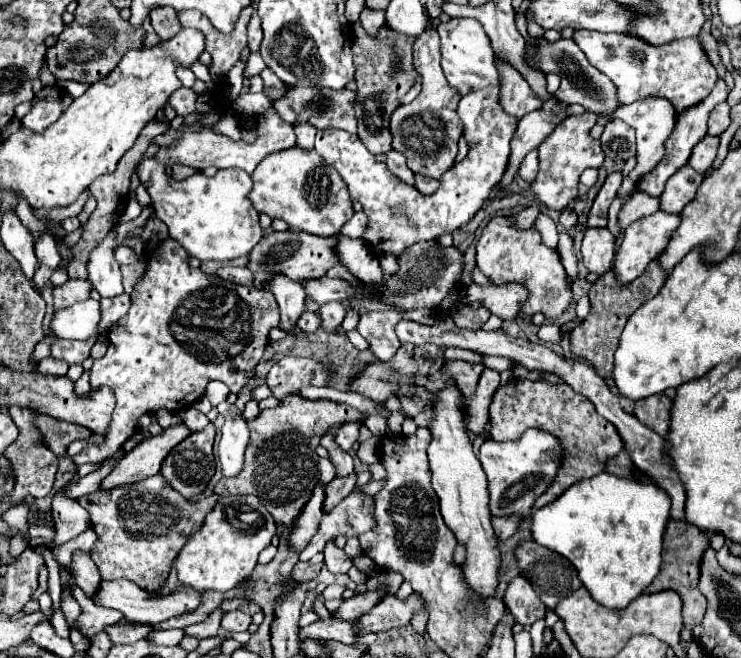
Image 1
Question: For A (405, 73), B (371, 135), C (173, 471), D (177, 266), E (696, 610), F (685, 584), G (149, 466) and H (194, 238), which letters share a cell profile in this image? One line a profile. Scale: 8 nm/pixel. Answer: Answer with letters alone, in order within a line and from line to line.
A B
C
D
E F
G
H

